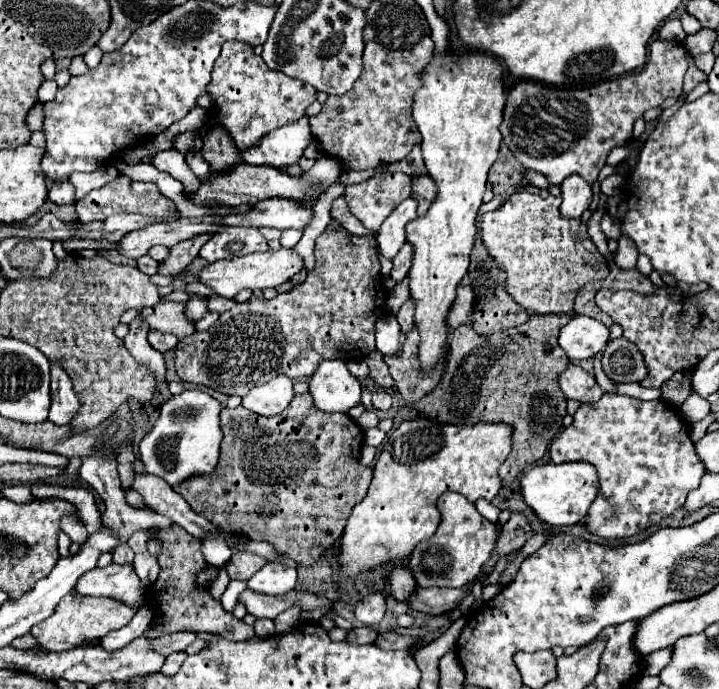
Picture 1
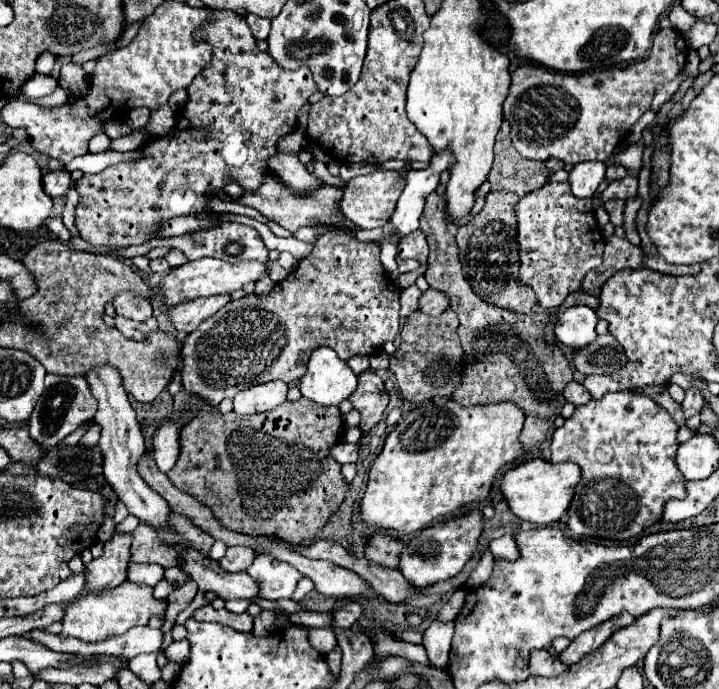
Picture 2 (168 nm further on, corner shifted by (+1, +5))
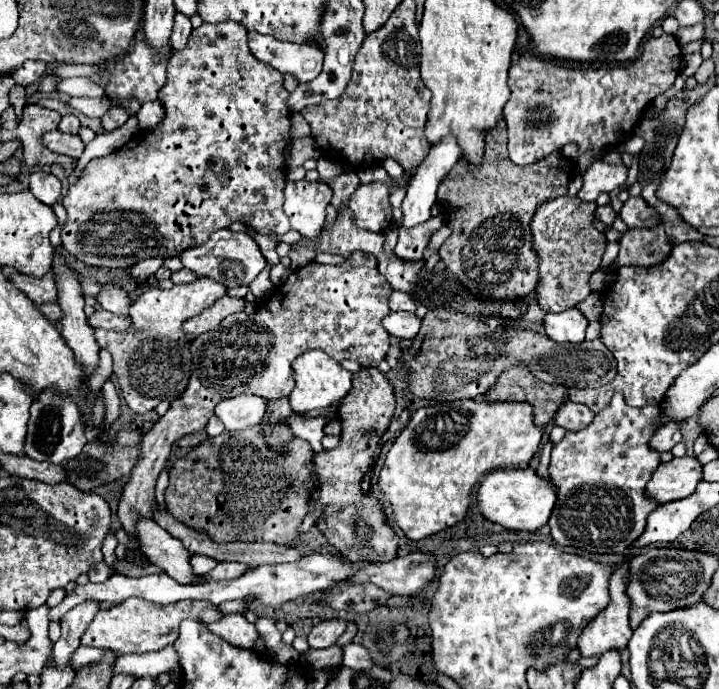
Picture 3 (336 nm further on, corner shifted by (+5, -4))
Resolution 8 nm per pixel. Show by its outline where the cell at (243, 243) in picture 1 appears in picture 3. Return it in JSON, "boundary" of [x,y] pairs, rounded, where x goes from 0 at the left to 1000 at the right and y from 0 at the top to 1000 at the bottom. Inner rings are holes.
{"boundary":[[[307,332],[296,338],[296,344],[291,344],[288,353],[255,364],[252,379],[255,388],[266,390],[277,402],[296,402],[299,408],[307,408],[316,417],[346,414],[371,388],[371,379],[363,370],[357,353],[344,338],[324,338],[318,332]]]}

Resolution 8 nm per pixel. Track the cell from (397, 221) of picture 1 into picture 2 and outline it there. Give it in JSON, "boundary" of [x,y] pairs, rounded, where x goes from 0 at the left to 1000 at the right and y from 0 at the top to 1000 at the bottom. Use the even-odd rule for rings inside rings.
{"boundary":[[[613,218],[602,224],[597,241],[591,247],[569,247],[563,255],[563,273],[552,293],[552,302],[541,322],[549,325],[558,343],[583,331],[583,316],[591,302],[591,290],[599,279],[605,279],[611,267],[613,247],[622,247],[630,235],[627,218]]]}

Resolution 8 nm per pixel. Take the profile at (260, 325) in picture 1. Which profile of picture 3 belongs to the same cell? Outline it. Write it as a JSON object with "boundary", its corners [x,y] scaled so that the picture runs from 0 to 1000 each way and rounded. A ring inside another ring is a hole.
{"boundary":[[[491,364],[474,385],[446,385],[435,379],[405,393],[399,408],[382,417],[355,454],[324,454],[299,478],[271,489],[263,498],[268,524],[260,565],[193,643],[193,666],[174,704],[163,742],[171,768],[188,779],[188,753],[213,747],[216,698],[232,675],[238,643],[260,628],[285,623],[305,582],[335,570],[369,579],[399,576],[410,556],[405,527],[433,507],[452,509],[469,527],[491,521],[502,533],[524,533],[544,501],[541,483],[530,472],[541,457],[544,425],[544,414],[524,393],[524,376],[513,367]]]}

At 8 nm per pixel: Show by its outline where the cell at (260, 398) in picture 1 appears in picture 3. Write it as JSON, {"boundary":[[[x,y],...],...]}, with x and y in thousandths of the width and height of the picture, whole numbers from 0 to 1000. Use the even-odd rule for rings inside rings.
{"boundary":[[[335,573],[307,582],[299,591],[299,602],[310,611],[313,623],[344,623],[363,614],[371,605],[371,582],[357,573]]]}

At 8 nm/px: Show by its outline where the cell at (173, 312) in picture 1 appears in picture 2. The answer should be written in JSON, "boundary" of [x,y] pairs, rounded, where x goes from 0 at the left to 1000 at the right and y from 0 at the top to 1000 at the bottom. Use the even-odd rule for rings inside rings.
{"boundary":[[[305,427],[305,430],[293,430],[293,433],[274,433],[268,438],[255,438],[235,450],[238,470],[243,473],[243,479],[263,485],[263,482],[274,479],[274,473],[282,464],[288,464],[305,447],[310,447],[318,435],[321,435],[318,427]]]}

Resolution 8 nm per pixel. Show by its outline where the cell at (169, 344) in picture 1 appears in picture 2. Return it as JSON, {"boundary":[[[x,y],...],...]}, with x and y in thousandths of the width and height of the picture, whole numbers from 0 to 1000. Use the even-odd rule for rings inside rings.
{"boundary":[[[160,459],[160,476],[182,493],[199,493],[213,479],[218,479],[218,464],[210,459],[202,467],[188,467],[188,464],[179,464],[179,462],[171,462],[171,459]]]}

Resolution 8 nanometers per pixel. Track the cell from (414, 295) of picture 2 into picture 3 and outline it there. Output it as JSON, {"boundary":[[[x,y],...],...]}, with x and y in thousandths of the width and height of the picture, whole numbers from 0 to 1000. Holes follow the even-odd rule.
{"boundary":[[[547,422],[544,434],[541,434],[541,448],[544,451],[569,451],[569,454],[574,454],[574,446],[577,446],[577,437],[569,431],[569,425]]]}

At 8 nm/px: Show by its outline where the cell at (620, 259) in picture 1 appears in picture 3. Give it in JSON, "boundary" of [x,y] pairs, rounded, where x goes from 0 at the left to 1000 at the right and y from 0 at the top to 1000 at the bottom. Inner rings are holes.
{"boundary":[[[841,298],[841,300],[830,300],[828,312],[830,312],[830,318],[833,318],[839,327],[844,327],[844,329],[850,329],[850,324],[858,318],[858,309],[853,306],[853,300],[850,300],[850,298]]]}

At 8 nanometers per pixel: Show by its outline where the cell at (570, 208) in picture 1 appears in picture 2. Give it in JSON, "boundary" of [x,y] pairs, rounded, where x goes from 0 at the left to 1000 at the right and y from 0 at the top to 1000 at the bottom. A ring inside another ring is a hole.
{"boundary":[[[808,235],[794,247],[794,276],[803,287],[822,287],[830,270],[841,261],[841,235]]]}

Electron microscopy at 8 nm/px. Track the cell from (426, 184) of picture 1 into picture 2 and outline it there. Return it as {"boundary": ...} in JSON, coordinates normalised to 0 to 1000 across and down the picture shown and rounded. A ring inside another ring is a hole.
{"boundary":[[[602,279],[594,287],[586,334],[597,351],[597,383],[591,406],[602,421],[611,421],[624,430],[624,447],[638,459],[638,491],[647,508],[647,546],[641,560],[630,569],[630,581],[647,589],[655,586],[688,586],[688,583],[713,583],[727,592],[733,610],[722,633],[733,656],[744,653],[747,644],[758,639],[758,630],[769,621],[772,607],[777,604],[786,578],[783,563],[797,552],[797,537],[783,517],[780,505],[772,502],[769,476],[775,462],[761,453],[708,453],[669,435],[647,406],[638,383],[638,363],[633,343],[622,340],[616,287]]]}

